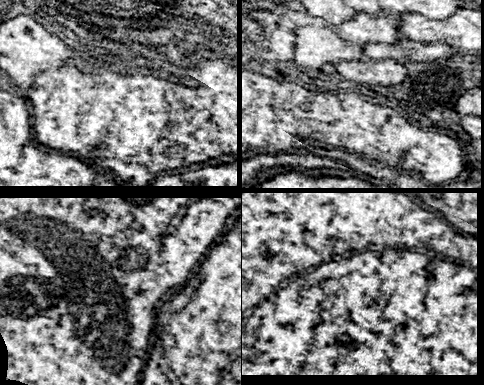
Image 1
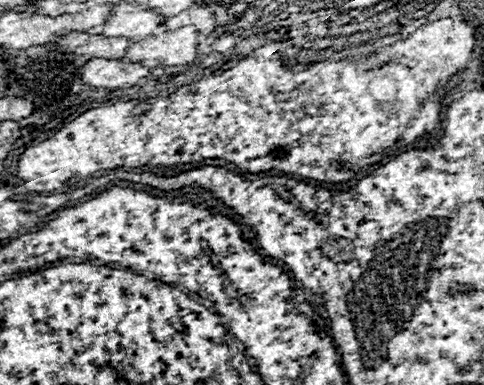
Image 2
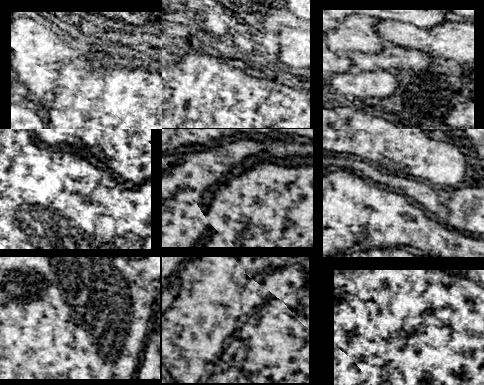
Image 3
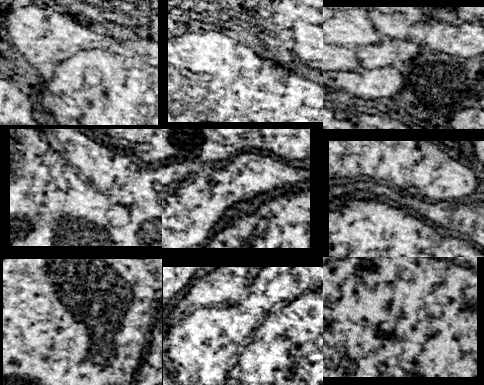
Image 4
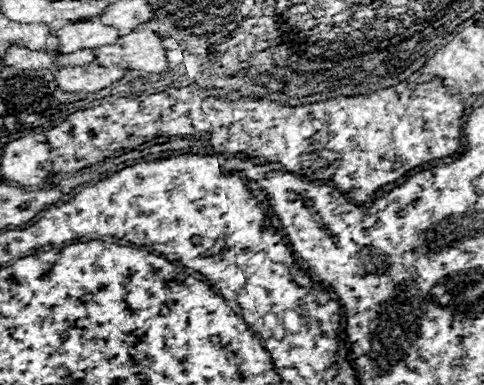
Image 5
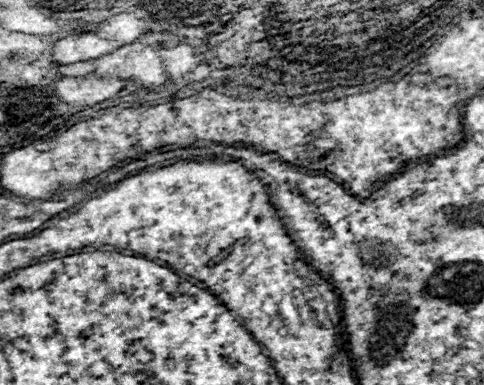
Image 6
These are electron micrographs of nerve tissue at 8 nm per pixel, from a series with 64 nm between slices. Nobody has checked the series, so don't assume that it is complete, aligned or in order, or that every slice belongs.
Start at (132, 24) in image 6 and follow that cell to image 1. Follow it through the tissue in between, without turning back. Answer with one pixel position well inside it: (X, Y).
(323, 3)

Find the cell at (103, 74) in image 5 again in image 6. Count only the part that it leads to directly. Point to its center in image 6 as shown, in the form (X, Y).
(75, 92)

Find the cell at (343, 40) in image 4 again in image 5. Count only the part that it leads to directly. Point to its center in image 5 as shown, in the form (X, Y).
(91, 35)

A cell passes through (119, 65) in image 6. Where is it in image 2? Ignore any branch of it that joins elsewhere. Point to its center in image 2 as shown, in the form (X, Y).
(177, 48)

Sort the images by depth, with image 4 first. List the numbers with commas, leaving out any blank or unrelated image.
4, 2, 3, 1, 5, 6

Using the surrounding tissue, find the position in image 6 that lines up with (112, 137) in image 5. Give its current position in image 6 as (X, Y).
(115, 147)

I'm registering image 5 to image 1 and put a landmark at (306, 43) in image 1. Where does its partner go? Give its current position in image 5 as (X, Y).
(159, 45)

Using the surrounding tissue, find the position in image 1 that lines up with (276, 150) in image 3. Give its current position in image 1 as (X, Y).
(302, 169)

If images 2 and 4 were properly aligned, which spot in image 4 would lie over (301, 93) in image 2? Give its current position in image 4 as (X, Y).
(180, 80)

